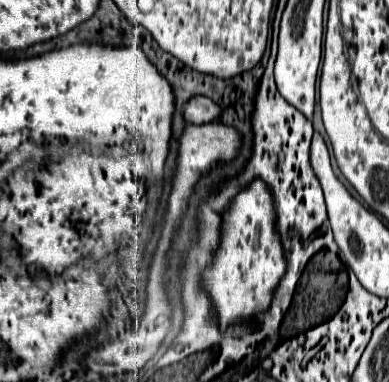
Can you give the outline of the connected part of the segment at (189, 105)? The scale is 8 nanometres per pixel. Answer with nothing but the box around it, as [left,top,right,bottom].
[184,95,220,123]

